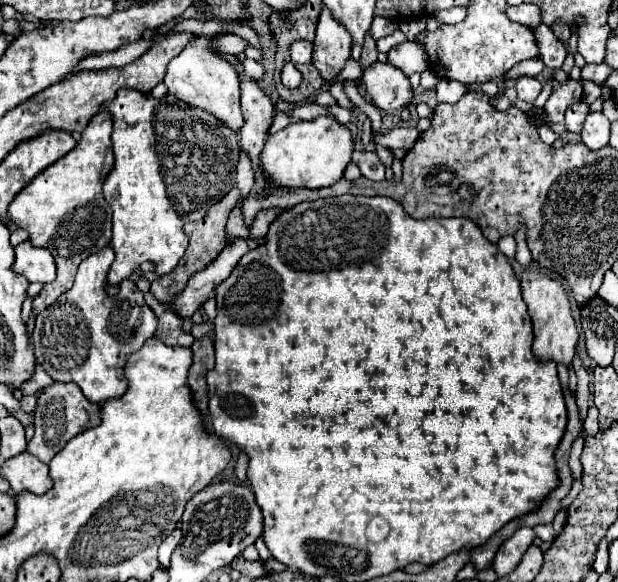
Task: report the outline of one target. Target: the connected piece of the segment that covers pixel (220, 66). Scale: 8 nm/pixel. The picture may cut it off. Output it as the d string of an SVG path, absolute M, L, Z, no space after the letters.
M195 37L167 67L165 85L173 97L191 107L199 107L205 113L217 117L231 131L239 131L243 127L243 115L239 105L239 77L235 69L211 49L211 39Z

